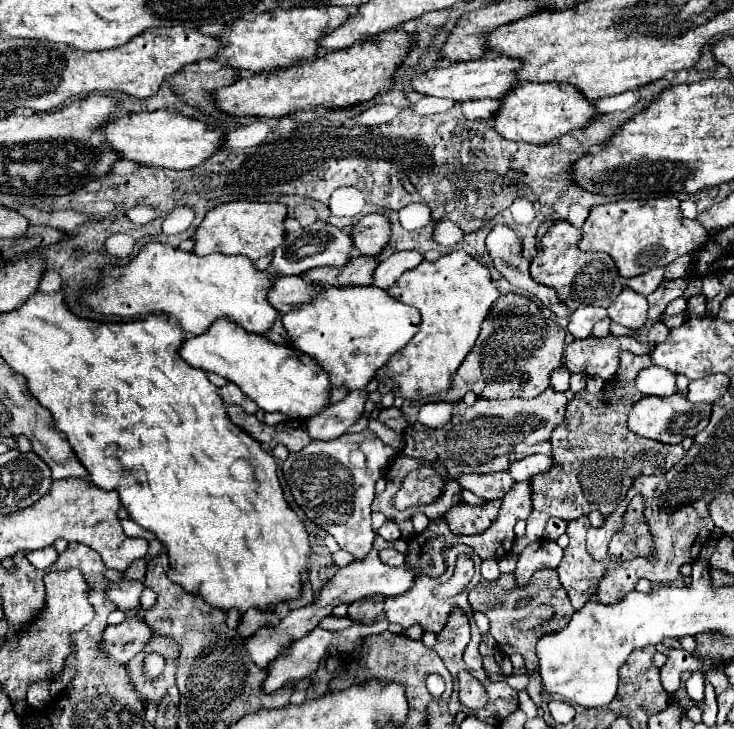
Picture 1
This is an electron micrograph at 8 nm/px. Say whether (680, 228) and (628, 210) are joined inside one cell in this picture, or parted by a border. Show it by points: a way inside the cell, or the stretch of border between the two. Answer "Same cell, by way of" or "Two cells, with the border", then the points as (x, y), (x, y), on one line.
Same cell, by way of (656, 224)

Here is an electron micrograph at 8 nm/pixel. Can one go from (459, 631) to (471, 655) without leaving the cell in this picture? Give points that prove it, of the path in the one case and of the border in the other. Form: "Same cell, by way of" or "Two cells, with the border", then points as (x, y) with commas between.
Two cells, with the border (464, 667), (464, 651), (466, 650), (466, 647), (468, 646), (468, 643), (470, 642), (470, 639), (472, 637), (471, 622)

